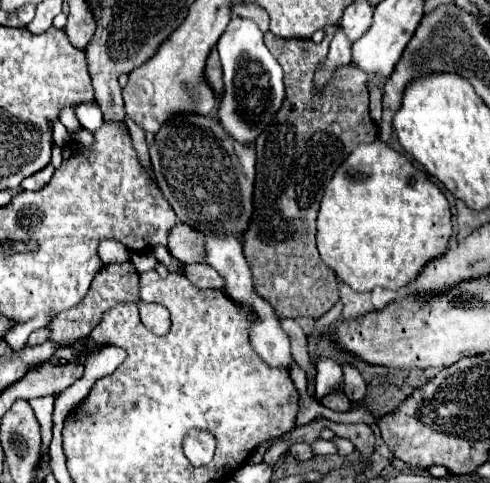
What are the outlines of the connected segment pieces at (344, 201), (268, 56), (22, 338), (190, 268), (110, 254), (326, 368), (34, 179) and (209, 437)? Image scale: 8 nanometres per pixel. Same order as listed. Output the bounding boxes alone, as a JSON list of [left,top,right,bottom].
[[316,141,450,291],[216,17,284,141],[5,313,54,351],[184,265,224,289],[98,241,130,263],[316,359,344,399],[22,165,54,191],[184,429,216,467]]

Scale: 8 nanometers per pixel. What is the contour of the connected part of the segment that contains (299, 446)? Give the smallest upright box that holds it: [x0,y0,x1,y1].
[287,443,314,461]

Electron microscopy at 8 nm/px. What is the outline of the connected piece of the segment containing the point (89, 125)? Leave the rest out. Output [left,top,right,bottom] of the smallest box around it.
[74,101,104,133]

